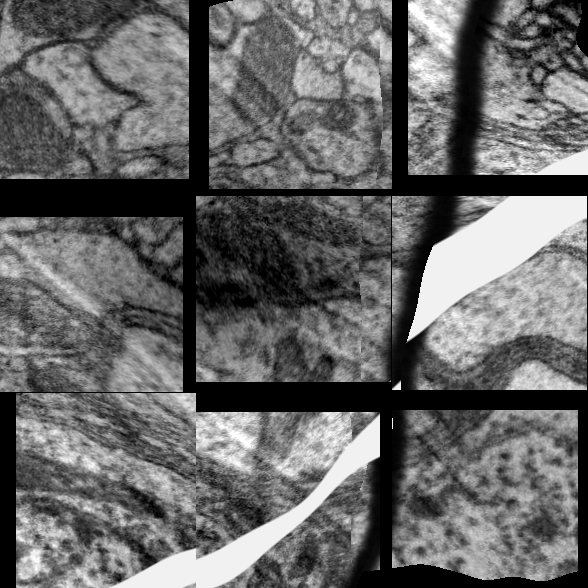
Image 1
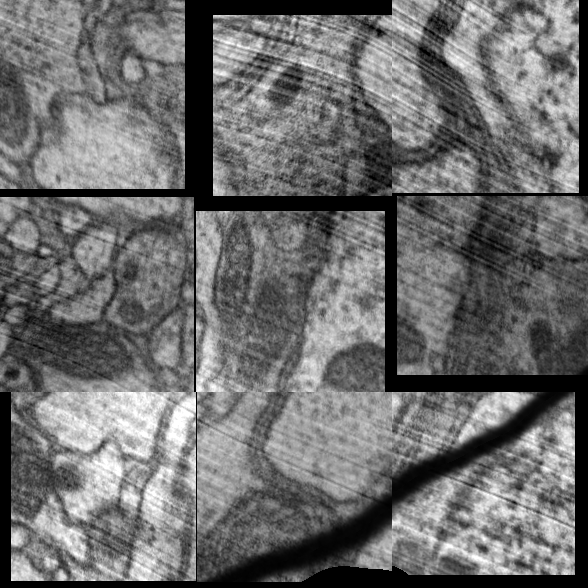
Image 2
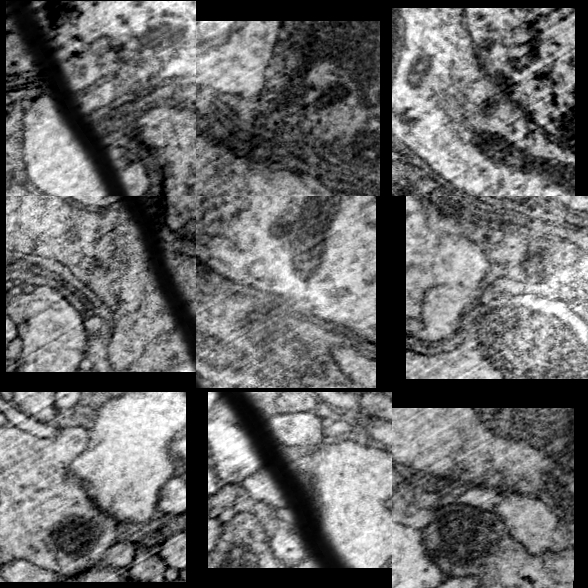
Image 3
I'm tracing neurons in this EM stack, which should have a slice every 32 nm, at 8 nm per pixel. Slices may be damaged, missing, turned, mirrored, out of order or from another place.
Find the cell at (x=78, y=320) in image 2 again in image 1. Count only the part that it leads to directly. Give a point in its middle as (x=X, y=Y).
(x=307, y=79)

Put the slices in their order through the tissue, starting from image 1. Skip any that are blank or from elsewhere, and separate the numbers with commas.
1, 3, 2

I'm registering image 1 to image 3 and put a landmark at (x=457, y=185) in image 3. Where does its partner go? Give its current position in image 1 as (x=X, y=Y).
(x=176, y=474)

